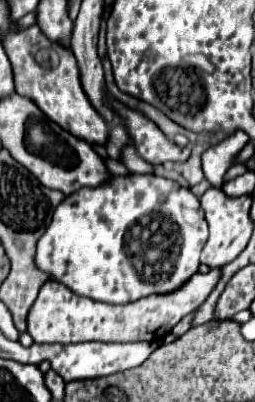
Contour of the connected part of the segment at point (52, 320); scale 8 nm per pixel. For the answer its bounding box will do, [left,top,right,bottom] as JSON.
[28,270,220,344]

